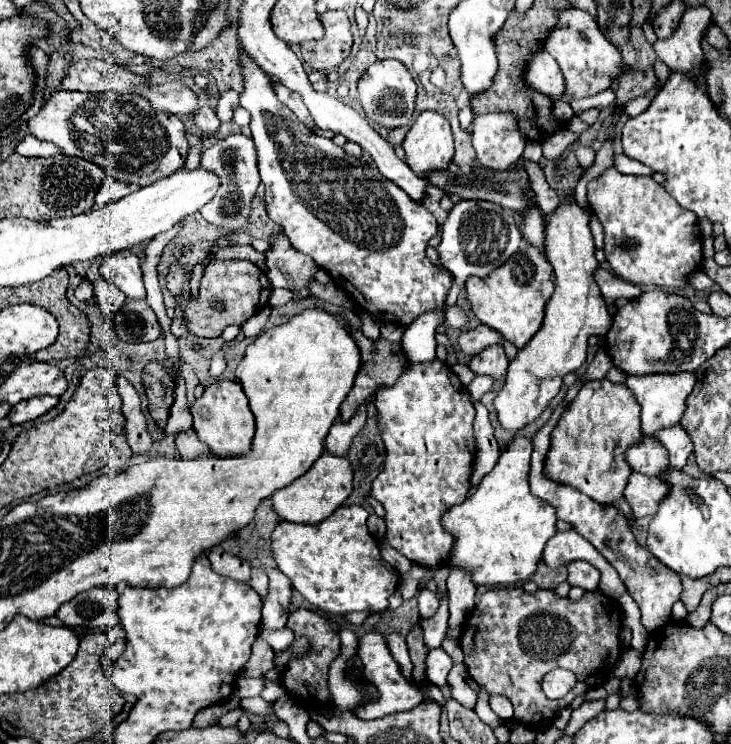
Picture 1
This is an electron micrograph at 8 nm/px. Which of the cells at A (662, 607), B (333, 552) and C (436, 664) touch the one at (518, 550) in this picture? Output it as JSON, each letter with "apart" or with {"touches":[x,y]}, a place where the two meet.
{"A":{"touches":[529,486]},"B":"apart","C":"apart"}

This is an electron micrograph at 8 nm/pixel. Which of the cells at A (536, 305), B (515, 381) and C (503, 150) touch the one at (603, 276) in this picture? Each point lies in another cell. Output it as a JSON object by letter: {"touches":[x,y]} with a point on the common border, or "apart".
{"A":"apart","B":{"touches":[597,285]},"C":"apart"}

